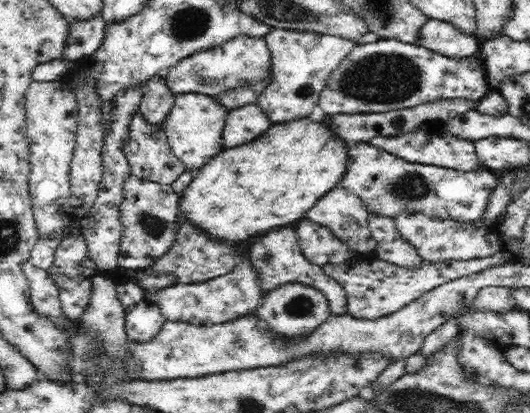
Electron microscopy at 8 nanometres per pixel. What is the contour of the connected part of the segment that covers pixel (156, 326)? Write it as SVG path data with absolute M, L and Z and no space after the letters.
M143 299L126 312L127 335L133 340L147 341L156 335L165 320L157 303Z

